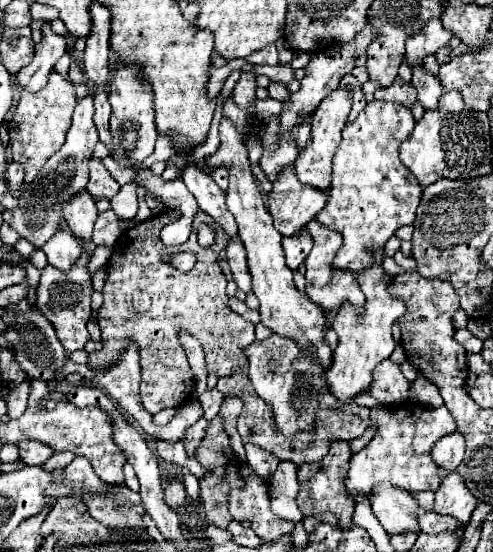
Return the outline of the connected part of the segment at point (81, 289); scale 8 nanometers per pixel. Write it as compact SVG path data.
M86 250L86 256L80 256L80 262L68 274L62 270L56 270L54 266L46 266L40 276L38 284L38 298L36 298L36 308L52 322L66 356L70 356L74 350L84 350L84 344L90 340L90 334L86 330L86 322L92 316L90 308L90 296L92 296L92 278L88 272L88 262L92 258L92 252Z

